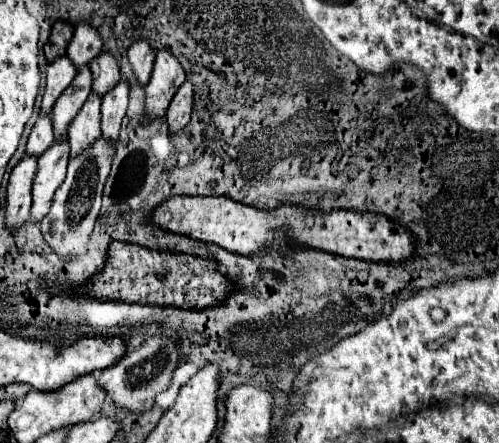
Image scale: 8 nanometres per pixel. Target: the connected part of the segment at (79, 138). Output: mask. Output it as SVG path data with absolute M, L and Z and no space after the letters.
M90 95L82 113L74 119L74 125L70 125L70 157L76 157L84 149L92 147L100 135L100 97Z

